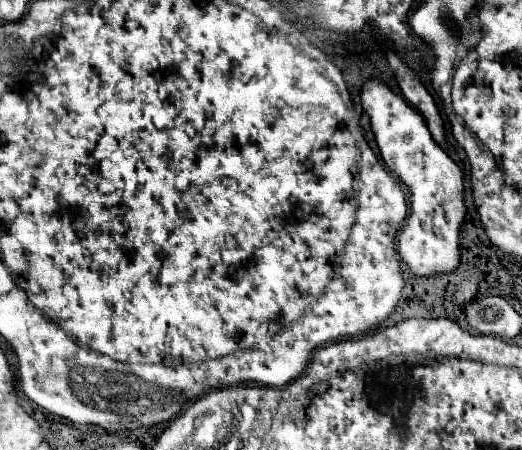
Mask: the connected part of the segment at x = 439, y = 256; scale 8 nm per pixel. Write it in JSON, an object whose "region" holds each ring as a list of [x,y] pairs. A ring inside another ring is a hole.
{"region":[[[372,78],[362,86],[362,106],[370,116],[382,160],[410,190],[410,216],[398,232],[400,258],[418,278],[454,272],[460,266],[460,234],[466,218],[464,176],[460,168],[434,142],[424,118],[384,82]]]}

